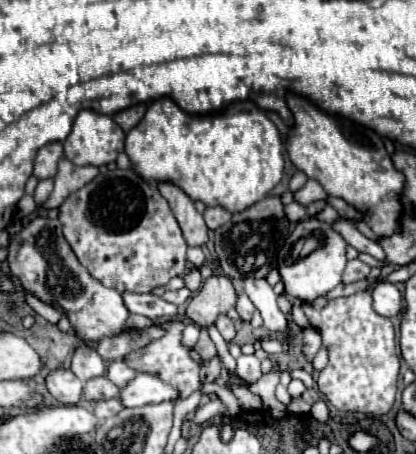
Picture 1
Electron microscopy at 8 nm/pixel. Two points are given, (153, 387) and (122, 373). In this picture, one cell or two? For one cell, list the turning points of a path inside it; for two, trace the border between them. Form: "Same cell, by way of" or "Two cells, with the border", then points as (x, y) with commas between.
Two cells, with the border (121, 389), (123, 387), (126, 387), (127, 383), (130, 383), (136, 376), (138, 376), (138, 374), (141, 373)

